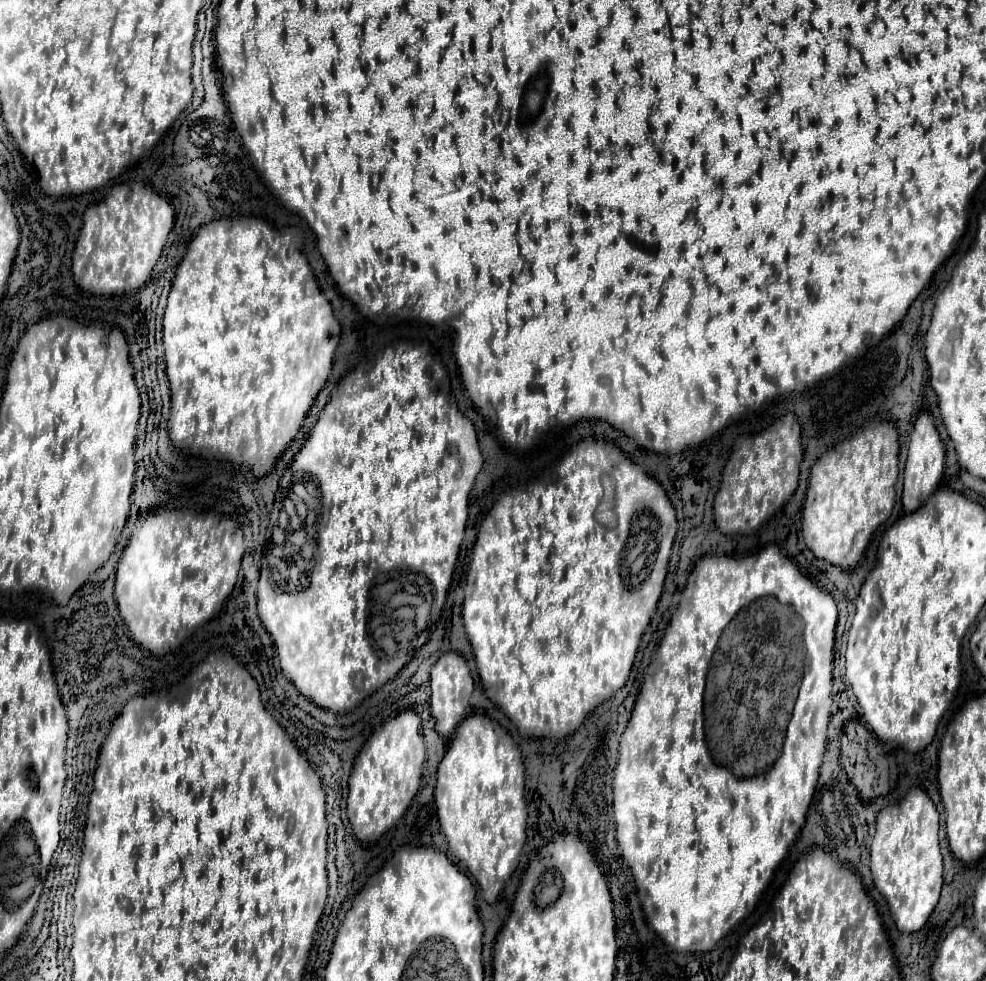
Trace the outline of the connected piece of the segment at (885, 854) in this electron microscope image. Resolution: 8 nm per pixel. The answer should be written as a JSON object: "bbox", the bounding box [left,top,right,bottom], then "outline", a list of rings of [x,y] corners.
{"bbox":[871,789,943,933],"outline":[[[909,789],[901,803],[883,809],[871,843],[871,875],[887,899],[891,917],[901,933],[919,931],[933,913],[943,885],[943,857],[939,851],[939,813],[925,791]]]}

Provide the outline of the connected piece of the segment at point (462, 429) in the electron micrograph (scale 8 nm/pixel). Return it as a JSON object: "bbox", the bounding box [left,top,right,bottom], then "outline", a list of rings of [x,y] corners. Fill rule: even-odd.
{"bbox":[257,343,483,711],"outline":[[[413,343],[413,353],[397,351],[395,355],[391,353],[385,359],[387,365],[377,363],[369,371],[357,367],[349,375],[345,375],[345,379],[337,385],[337,391],[331,393],[331,399],[327,407],[321,411],[319,421],[313,427],[303,449],[295,455],[295,461],[283,475],[279,483],[281,489],[275,495],[275,507],[269,521],[269,545],[267,555],[263,557],[261,579],[257,587],[257,613],[275,643],[277,657],[285,677],[289,677],[289,681],[305,699],[329,711],[351,711],[353,707],[357,707],[381,685],[395,679],[397,673],[411,661],[411,657],[415,657],[415,651],[429,641],[433,613],[441,611],[445,605],[459,547],[465,535],[465,523],[469,515],[469,493],[483,465],[473,423],[465,419],[465,415],[459,411],[451,391],[439,389],[441,381],[447,385],[447,375],[443,371],[441,361],[431,355],[431,345]],[[385,609],[391,609],[391,617],[387,619]]]}

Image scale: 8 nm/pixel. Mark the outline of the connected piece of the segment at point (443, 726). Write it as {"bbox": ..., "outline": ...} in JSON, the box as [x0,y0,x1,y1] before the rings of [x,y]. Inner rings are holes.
{"bbox":[429,651,473,739],"outline":[[[455,651],[441,655],[431,669],[429,687],[431,687],[431,715],[435,717],[435,731],[441,737],[449,739],[455,733],[457,725],[465,719],[469,699],[473,693],[473,679],[471,679],[471,673],[469,673],[465,659]]]}

